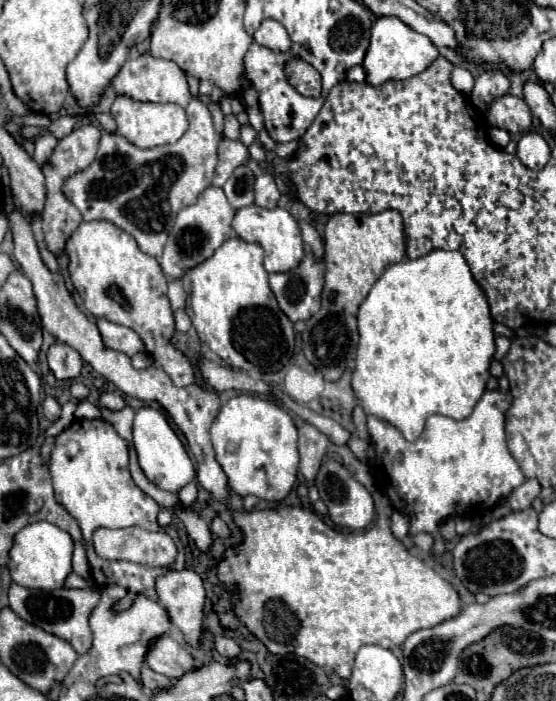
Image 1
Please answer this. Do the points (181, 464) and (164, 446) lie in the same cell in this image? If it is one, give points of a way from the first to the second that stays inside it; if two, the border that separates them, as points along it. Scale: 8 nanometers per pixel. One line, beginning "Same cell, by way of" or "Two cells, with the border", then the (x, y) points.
Same cell, by way of (175, 453)

